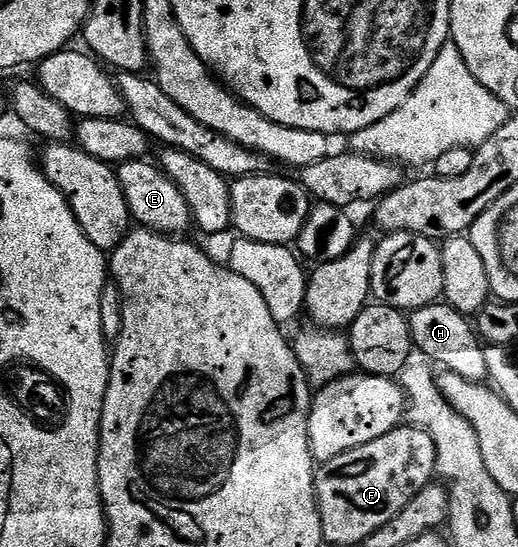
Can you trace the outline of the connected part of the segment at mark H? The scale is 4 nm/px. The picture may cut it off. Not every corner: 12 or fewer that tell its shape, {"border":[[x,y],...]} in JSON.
{"border":[[443,301],[411,312],[412,346],[475,383],[485,344],[469,316]]}

